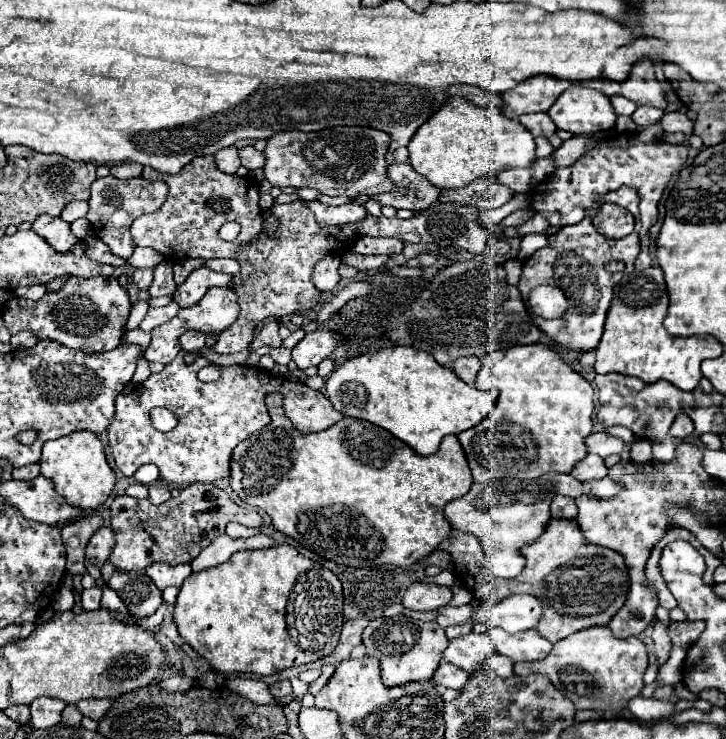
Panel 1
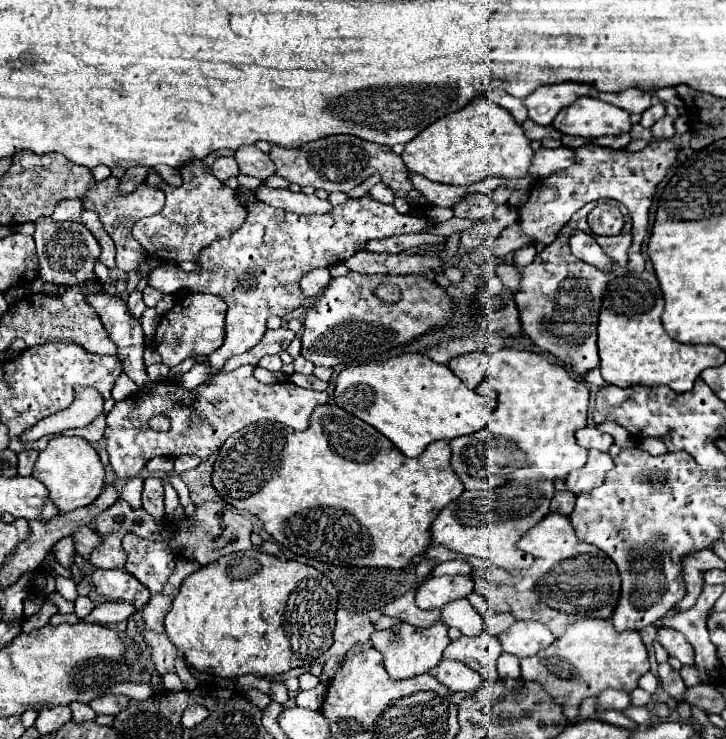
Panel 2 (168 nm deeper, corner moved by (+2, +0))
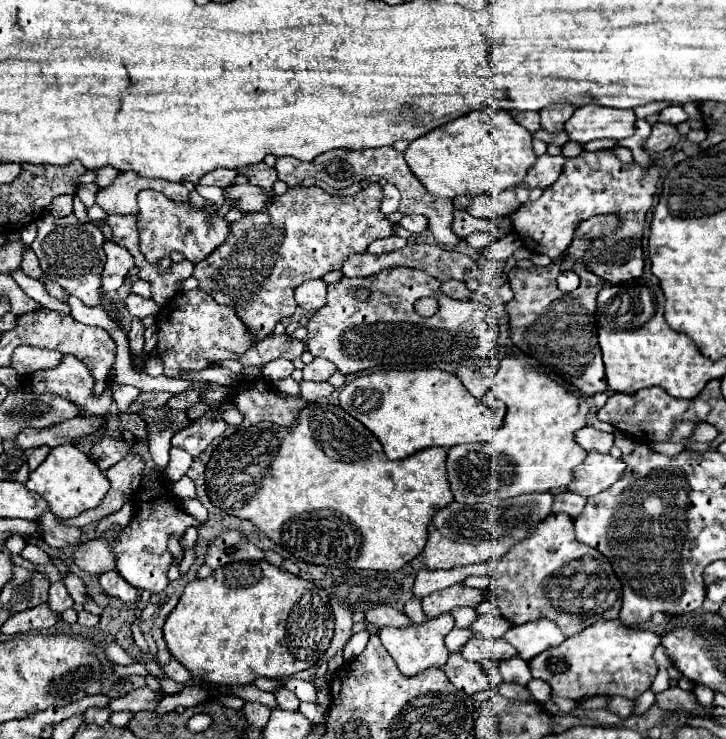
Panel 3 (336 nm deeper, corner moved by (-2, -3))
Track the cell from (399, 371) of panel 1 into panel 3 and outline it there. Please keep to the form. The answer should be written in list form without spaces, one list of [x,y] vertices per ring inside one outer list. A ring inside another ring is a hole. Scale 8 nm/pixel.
[[[437,368],[389,370],[389,372],[363,374],[363,376],[357,376],[353,382],[349,382],[341,390],[339,400],[341,400],[341,408],[345,408],[345,412],[355,416],[361,424],[365,424],[383,442],[385,454],[393,460],[407,458],[407,456],[411,456],[423,448],[431,448],[431,446],[451,448],[457,444],[467,444],[467,442],[489,442],[503,424],[503,416],[493,412],[481,400],[473,398],[455,374],[449,374],[449,372],[437,370]]]

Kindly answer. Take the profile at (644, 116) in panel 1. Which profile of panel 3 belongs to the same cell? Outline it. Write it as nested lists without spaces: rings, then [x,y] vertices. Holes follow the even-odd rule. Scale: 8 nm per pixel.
[[[669,106],[669,108],[665,108],[665,110],[659,112],[659,120],[677,126],[679,122],[687,120],[687,114],[685,114],[685,110],[681,106]]]

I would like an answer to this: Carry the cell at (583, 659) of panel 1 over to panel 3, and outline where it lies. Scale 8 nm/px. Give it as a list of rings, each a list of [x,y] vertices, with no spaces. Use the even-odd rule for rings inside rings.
[[[619,620],[597,622],[579,632],[577,636],[565,638],[557,648],[541,652],[529,662],[533,678],[545,680],[553,696],[583,700],[591,696],[625,696],[635,700],[639,694],[649,690],[657,664],[653,650],[659,644],[659,636],[641,628],[627,628]],[[629,692],[629,694],[623,694]]]

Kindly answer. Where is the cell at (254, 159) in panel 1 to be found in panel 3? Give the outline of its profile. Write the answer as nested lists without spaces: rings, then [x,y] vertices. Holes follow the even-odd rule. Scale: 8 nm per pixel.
[[[265,162],[251,164],[251,166],[241,166],[241,168],[239,168],[239,174],[245,174],[251,184],[261,186],[261,188],[265,188],[265,190],[271,190],[273,184],[275,184],[275,180],[277,180],[275,168],[267,166]]]

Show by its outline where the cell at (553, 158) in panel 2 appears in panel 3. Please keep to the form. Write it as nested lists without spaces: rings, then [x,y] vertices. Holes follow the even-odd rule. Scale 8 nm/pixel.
[[[549,154],[539,156],[537,162],[529,168],[525,180],[519,184],[519,188],[515,188],[517,200],[521,204],[525,204],[529,200],[529,189],[527,186],[541,188],[541,190],[547,188],[547,186],[551,186],[559,178],[559,174],[563,172],[565,162],[567,162],[565,156],[549,156]]]

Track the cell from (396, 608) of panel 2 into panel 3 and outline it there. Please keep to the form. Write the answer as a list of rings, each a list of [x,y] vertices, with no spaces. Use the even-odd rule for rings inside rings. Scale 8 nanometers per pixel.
[[[375,606],[375,608],[367,610],[365,612],[365,620],[377,624],[379,628],[383,628],[383,626],[393,626],[393,628],[415,626],[405,612],[399,612],[399,610],[391,608],[391,606]]]

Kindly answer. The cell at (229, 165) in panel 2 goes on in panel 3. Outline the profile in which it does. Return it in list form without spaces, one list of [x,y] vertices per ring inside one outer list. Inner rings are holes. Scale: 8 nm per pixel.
[[[217,168],[213,172],[209,172],[199,184],[205,184],[205,186],[219,186],[219,188],[227,188],[229,184],[233,184],[235,176],[239,172],[237,170],[231,170],[231,168]]]

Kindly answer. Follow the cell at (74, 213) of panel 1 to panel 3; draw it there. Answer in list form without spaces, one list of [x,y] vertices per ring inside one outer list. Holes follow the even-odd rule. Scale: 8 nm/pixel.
[[[57,196],[57,200],[53,200],[53,204],[49,204],[45,212],[55,218],[69,216],[73,212],[73,196]]]

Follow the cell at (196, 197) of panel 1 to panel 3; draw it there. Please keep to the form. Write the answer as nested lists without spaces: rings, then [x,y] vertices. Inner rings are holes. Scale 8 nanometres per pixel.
[[[141,190],[137,200],[139,200],[137,228],[141,234],[139,246],[149,262],[157,262],[165,256],[171,256],[171,252],[181,252],[185,254],[187,260],[201,262],[229,236],[231,224],[225,220],[225,216],[219,216],[217,210],[209,212],[205,206],[195,208],[191,202],[179,204],[155,190]]]

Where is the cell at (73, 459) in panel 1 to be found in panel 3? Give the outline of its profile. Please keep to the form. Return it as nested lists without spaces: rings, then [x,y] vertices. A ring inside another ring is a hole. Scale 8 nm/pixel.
[[[65,444],[65,446],[51,448],[47,460],[37,470],[31,472],[27,480],[27,488],[37,492],[43,500],[47,500],[51,512],[57,518],[65,520],[65,518],[79,516],[83,510],[97,508],[109,490],[109,480],[105,472],[99,470],[85,452],[81,452],[73,444]]]

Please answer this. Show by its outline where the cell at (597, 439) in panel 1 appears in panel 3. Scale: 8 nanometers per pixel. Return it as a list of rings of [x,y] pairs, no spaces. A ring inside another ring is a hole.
[[[585,426],[581,430],[575,432],[575,440],[581,448],[585,450],[597,450],[597,452],[603,452],[607,454],[613,446],[613,434],[607,434],[607,432],[601,432],[593,426]]]

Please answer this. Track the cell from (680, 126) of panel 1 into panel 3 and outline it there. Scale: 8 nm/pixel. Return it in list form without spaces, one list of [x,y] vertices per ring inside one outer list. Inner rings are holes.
[[[659,122],[659,124],[653,126],[653,132],[647,138],[647,142],[645,142],[645,150],[649,150],[649,152],[663,152],[667,148],[675,148],[679,144],[679,140],[681,140],[681,136],[679,136],[675,126]]]

